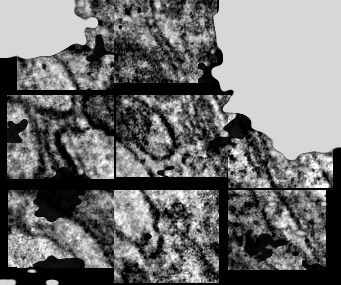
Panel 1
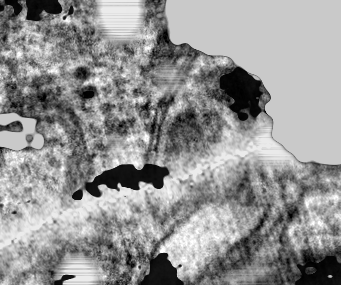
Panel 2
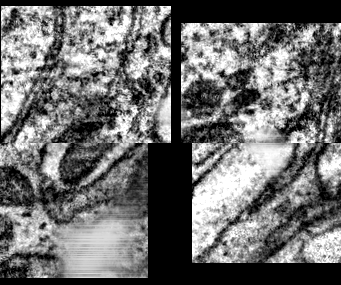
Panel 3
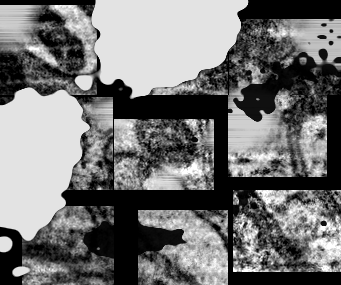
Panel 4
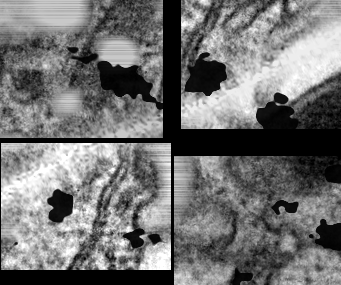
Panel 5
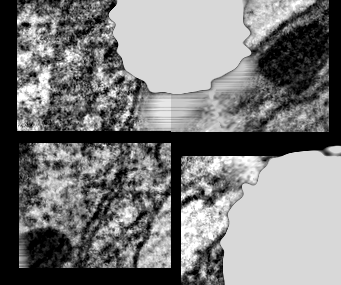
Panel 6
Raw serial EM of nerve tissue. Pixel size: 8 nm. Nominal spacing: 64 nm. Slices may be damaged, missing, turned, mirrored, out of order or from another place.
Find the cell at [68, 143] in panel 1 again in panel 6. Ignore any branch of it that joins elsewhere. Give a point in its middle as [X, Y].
[186, 234]

